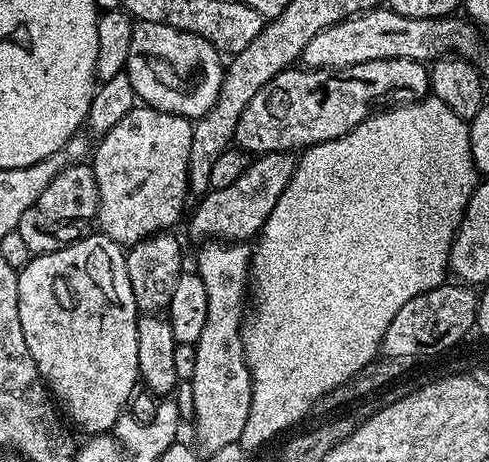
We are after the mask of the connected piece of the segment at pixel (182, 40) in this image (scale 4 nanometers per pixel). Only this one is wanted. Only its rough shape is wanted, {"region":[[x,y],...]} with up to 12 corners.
{"region":[[138,22],[124,75],[144,106],[190,121],[215,105],[217,48]]}

